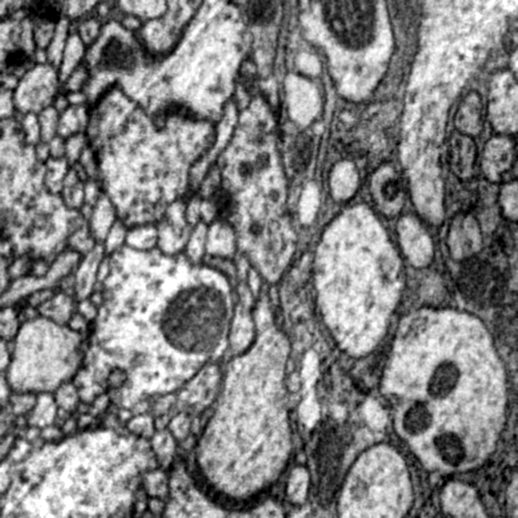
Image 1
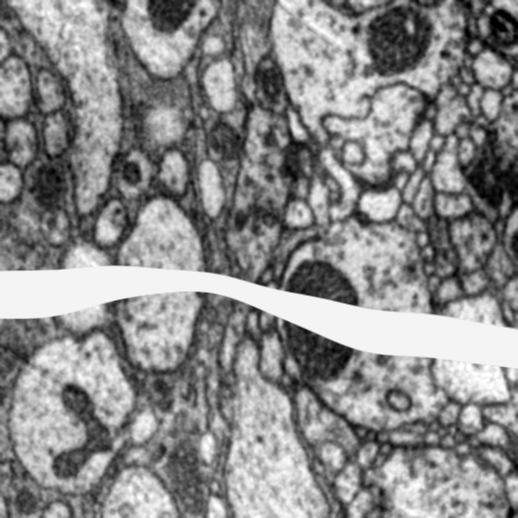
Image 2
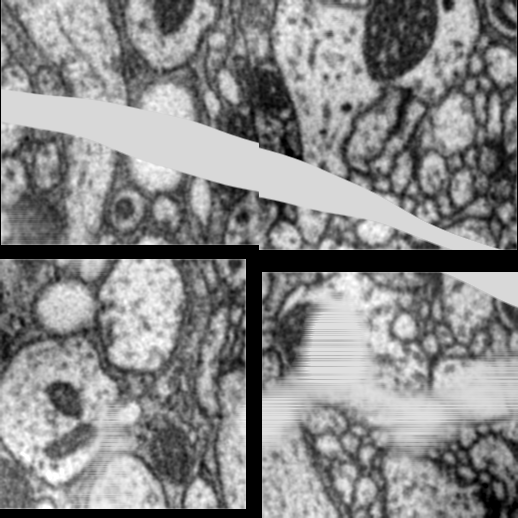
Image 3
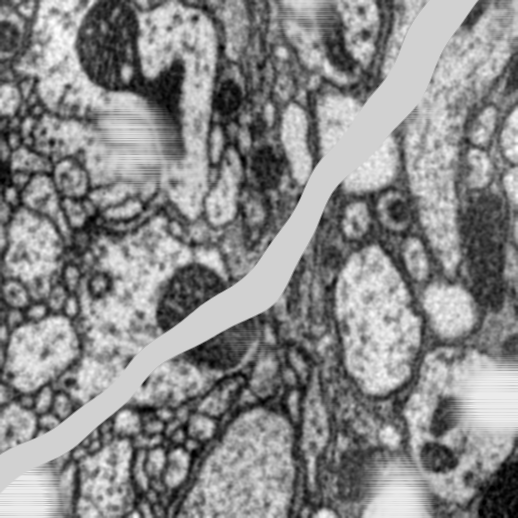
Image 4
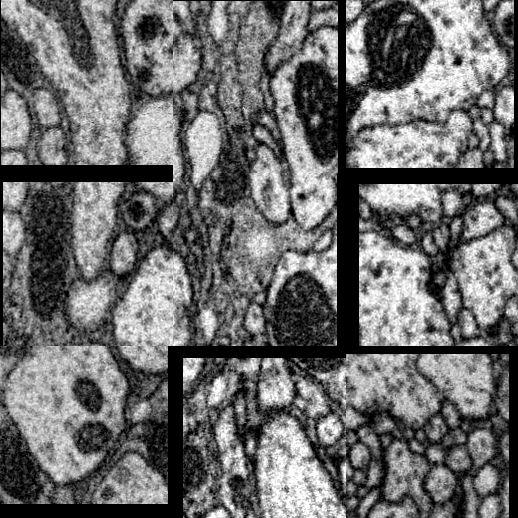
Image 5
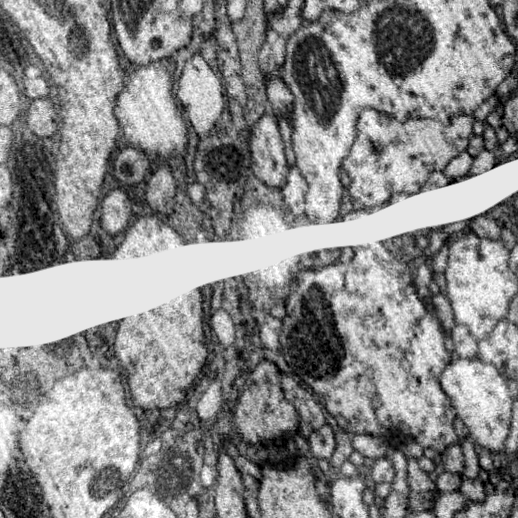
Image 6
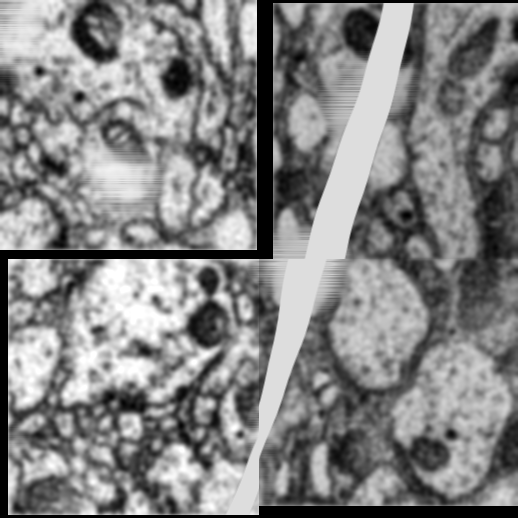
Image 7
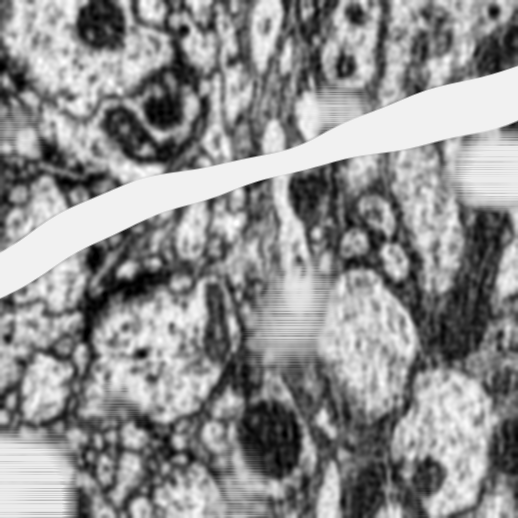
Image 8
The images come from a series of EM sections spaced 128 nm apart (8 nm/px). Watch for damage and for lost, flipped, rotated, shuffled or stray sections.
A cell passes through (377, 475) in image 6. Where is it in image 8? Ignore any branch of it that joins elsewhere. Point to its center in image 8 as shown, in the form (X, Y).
(134, 436)

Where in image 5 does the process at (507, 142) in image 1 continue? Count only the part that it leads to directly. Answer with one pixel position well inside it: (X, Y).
(12, 192)

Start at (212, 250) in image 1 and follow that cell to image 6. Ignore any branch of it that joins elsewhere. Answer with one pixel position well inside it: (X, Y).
(267, 145)

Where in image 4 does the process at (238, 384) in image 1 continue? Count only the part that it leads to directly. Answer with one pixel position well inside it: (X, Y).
(238, 508)

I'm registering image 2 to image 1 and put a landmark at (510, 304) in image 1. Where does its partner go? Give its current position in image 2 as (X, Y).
(5, 326)

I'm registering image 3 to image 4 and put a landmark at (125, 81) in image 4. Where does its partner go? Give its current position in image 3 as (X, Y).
(381, 72)

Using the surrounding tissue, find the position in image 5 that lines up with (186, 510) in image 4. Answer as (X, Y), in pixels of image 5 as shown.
(345, 517)

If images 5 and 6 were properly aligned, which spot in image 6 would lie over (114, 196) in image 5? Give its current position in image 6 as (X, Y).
(100, 149)

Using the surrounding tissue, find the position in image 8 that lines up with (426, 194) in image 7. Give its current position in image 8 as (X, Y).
(408, 209)

